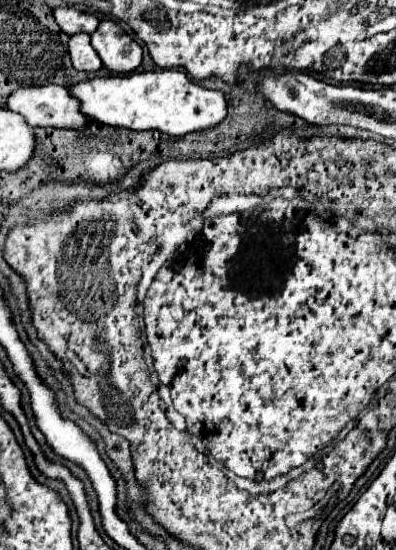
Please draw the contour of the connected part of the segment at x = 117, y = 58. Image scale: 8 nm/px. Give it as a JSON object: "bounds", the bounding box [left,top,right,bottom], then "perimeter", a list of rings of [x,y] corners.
{"bounds":[90,20,142,74],"perimeter":[[[102,20],[90,38],[94,50],[110,72],[130,74],[140,66],[142,48],[116,22]]]}

